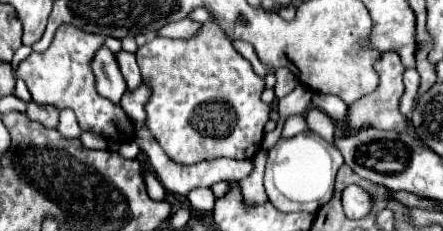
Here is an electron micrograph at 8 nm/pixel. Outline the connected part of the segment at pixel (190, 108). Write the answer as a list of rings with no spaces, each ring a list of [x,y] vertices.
[[[207,20],[199,28],[199,36],[191,36],[191,40],[171,40],[171,38],[155,38],[137,50],[137,62],[141,74],[153,86],[153,94],[145,106],[147,110],[147,128],[151,136],[159,142],[165,154],[177,164],[199,164],[203,160],[215,158],[253,158],[261,150],[263,128],[269,120],[269,106],[261,102],[261,92],[265,88],[263,78],[259,78],[251,64],[235,52],[227,34],[215,24],[215,20]]]

